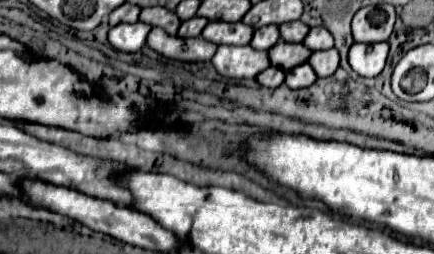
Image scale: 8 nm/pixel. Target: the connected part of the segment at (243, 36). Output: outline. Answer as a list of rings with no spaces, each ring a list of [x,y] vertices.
[[[209,21],[203,29],[203,39],[215,43],[215,45],[249,45],[253,37],[253,27],[237,21],[237,23],[225,23],[225,21]]]

